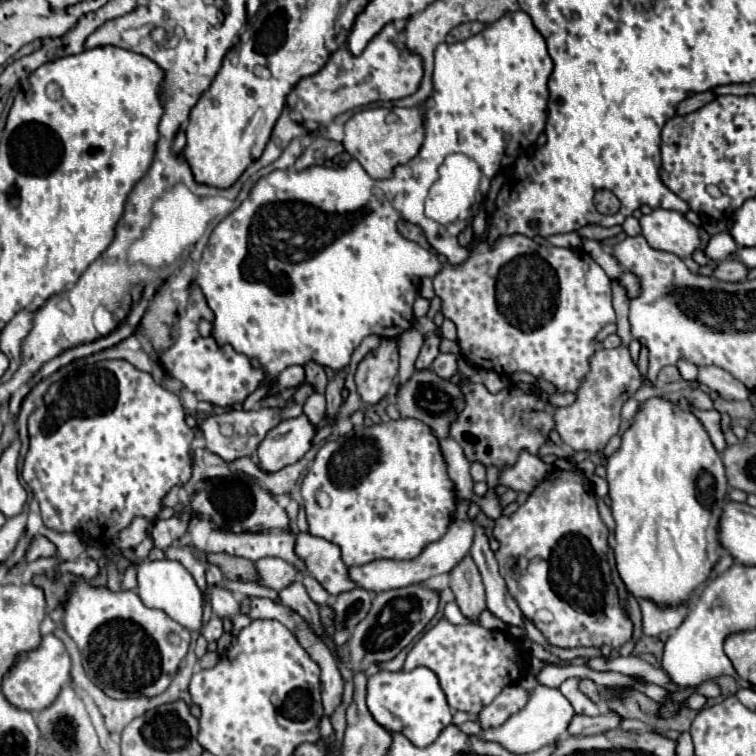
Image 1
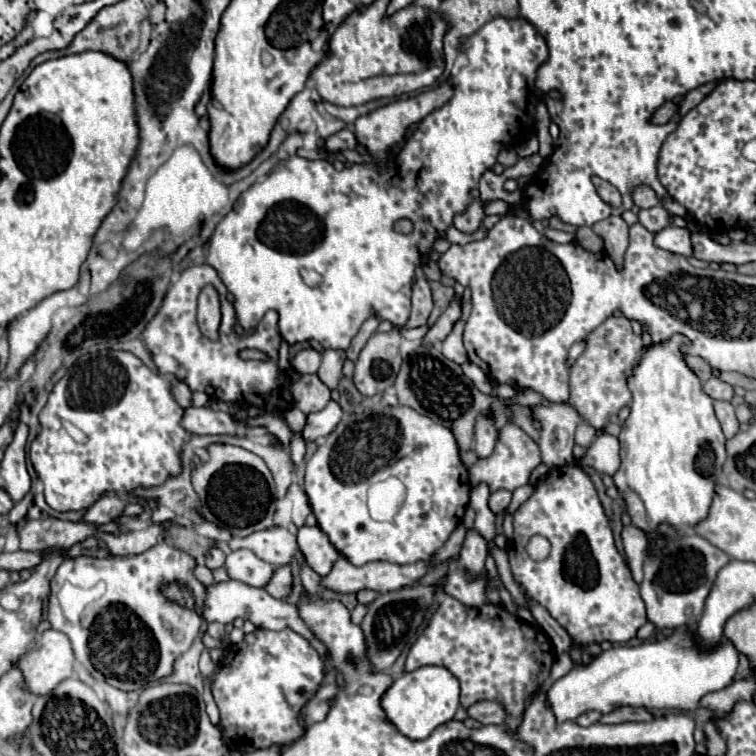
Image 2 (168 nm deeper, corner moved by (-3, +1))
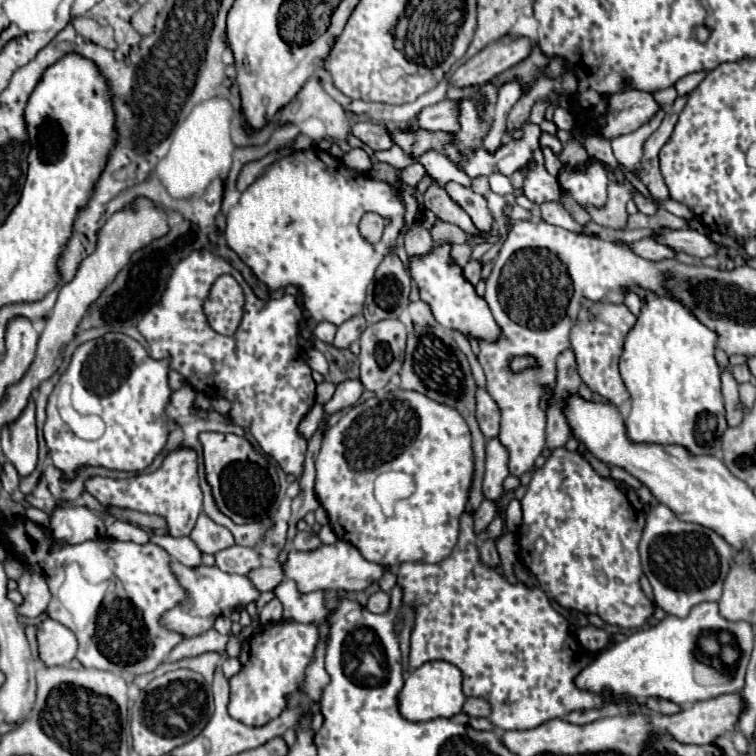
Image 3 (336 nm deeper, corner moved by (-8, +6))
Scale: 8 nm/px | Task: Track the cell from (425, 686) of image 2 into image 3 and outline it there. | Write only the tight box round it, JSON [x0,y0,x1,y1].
[398,661,466,723]

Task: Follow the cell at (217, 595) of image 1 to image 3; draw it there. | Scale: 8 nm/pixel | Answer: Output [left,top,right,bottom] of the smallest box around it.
[150,535,202,567]

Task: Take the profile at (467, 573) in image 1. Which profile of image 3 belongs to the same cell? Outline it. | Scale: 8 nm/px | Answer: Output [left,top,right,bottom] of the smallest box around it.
[474,499,496,535]

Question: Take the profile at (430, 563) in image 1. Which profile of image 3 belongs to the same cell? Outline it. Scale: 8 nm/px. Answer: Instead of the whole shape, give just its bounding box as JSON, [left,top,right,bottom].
[284,539,388,593]

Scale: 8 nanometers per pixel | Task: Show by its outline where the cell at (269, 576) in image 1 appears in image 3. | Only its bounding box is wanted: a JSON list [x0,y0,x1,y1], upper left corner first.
[214,545,260,575]

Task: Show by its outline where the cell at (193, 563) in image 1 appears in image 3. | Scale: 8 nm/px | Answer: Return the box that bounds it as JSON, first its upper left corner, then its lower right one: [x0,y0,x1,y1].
[4,519,188,677]

